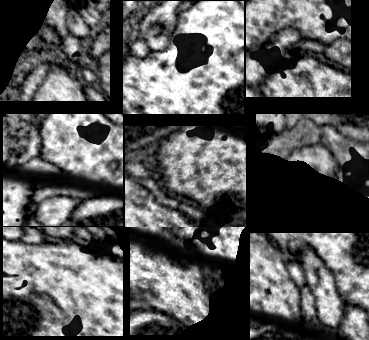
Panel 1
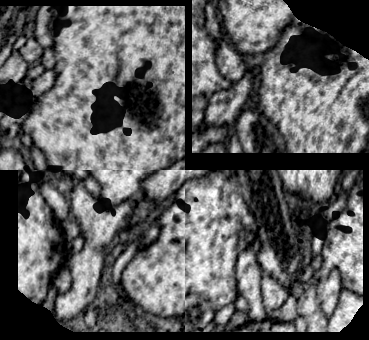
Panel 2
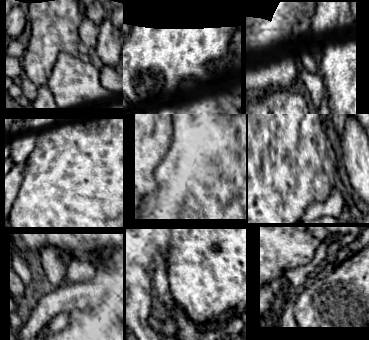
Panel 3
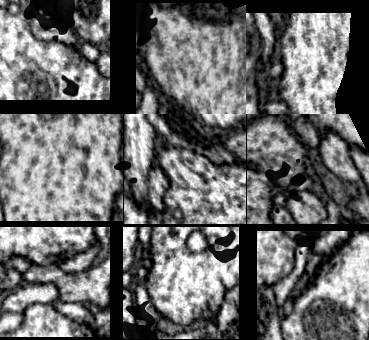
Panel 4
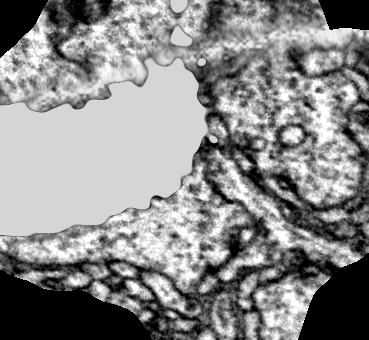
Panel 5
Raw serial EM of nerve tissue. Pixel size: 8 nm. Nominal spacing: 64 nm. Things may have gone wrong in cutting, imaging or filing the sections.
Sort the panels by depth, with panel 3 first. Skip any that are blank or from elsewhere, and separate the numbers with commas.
3, 4, 5, 2, 1

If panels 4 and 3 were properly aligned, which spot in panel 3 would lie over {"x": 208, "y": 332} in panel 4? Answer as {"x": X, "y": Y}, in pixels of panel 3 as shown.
{"x": 232, "y": 332}

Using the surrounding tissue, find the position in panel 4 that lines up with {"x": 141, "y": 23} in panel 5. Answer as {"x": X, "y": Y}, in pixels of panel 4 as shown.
{"x": 217, "y": 70}

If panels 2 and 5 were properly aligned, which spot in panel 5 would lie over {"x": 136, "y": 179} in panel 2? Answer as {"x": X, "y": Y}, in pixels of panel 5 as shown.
{"x": 231, "y": 202}

